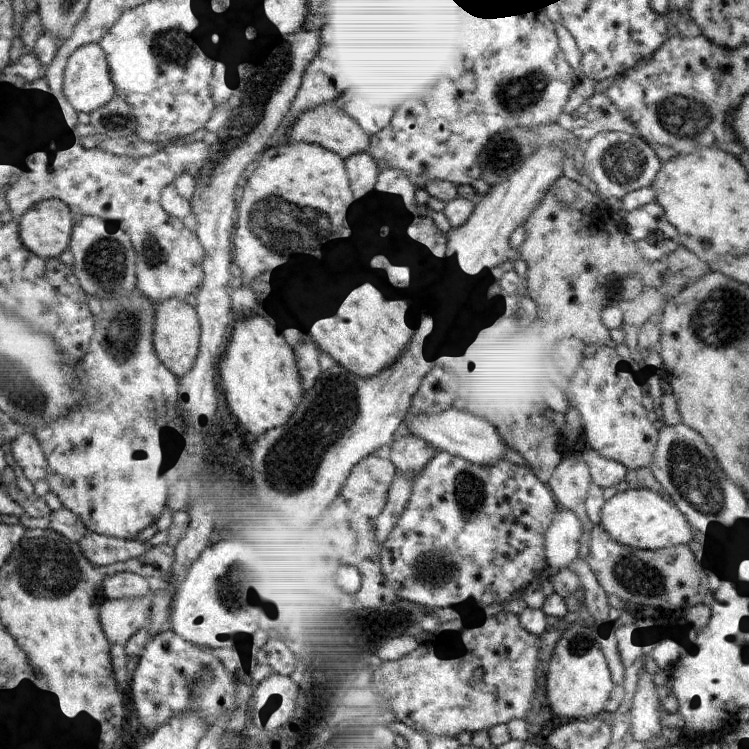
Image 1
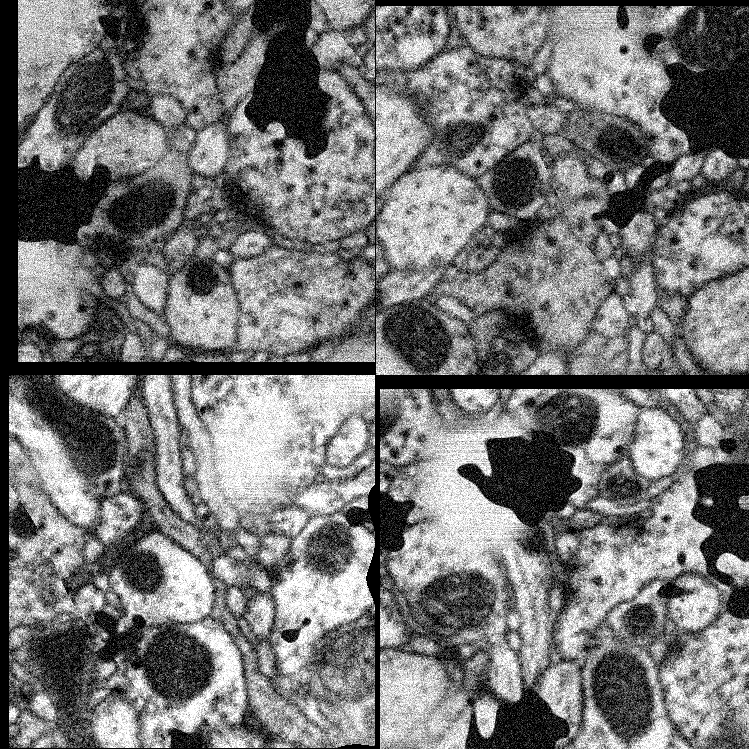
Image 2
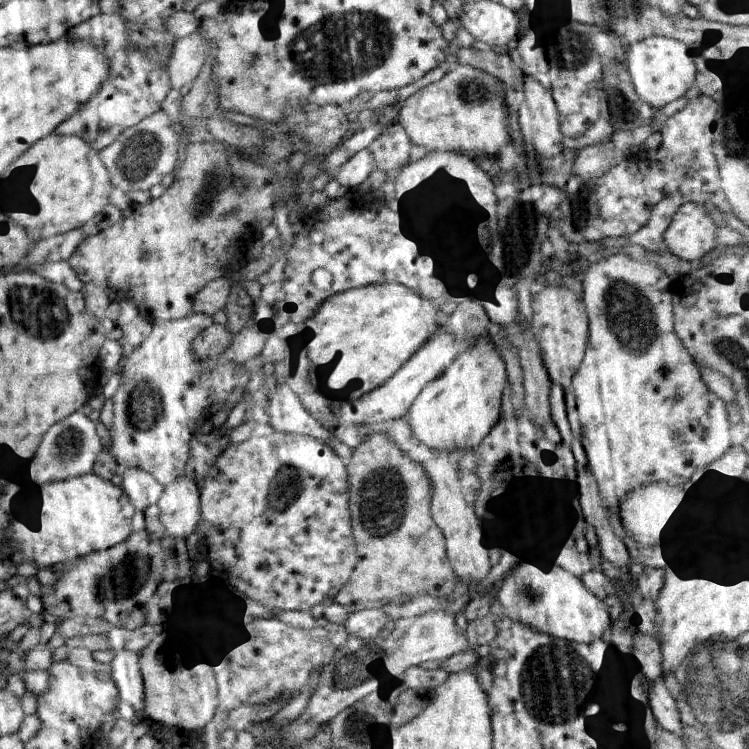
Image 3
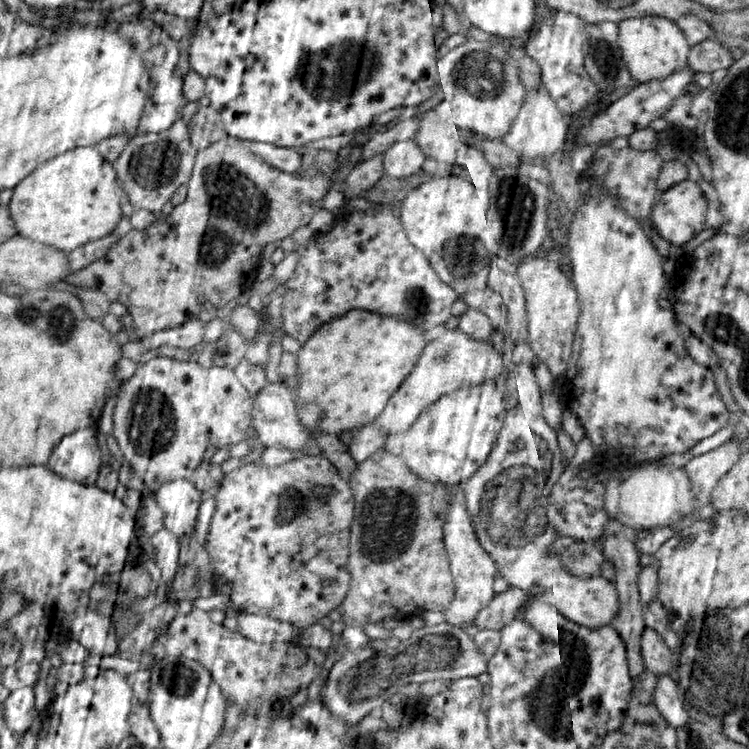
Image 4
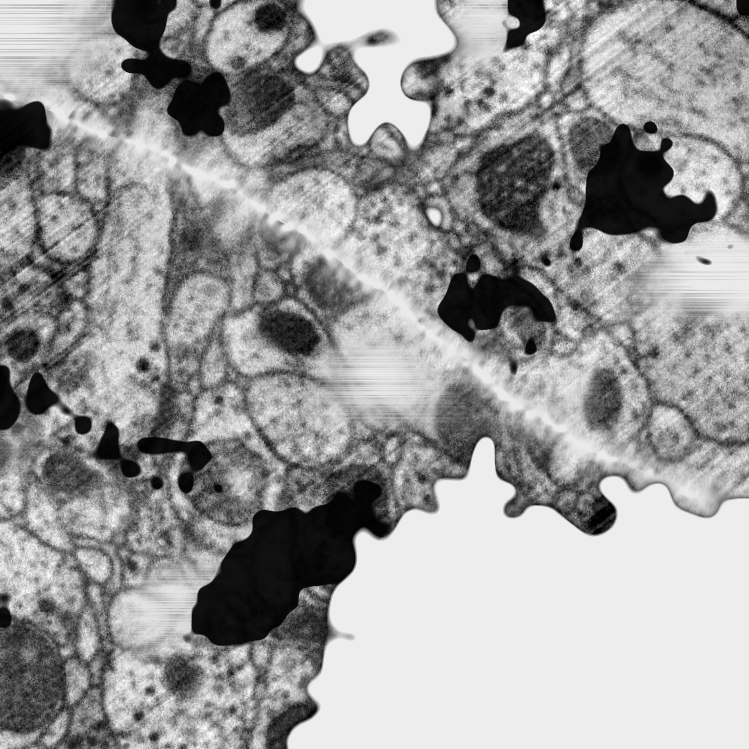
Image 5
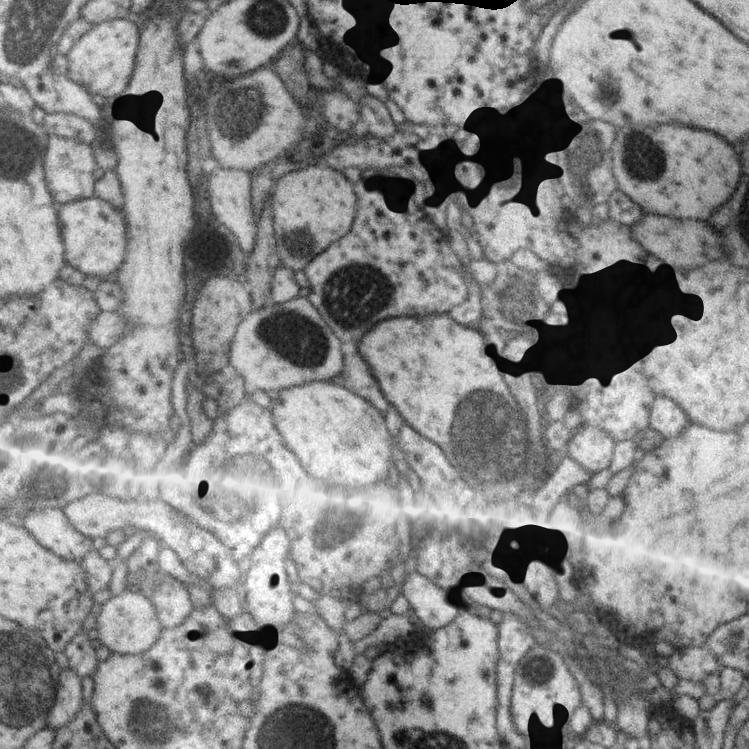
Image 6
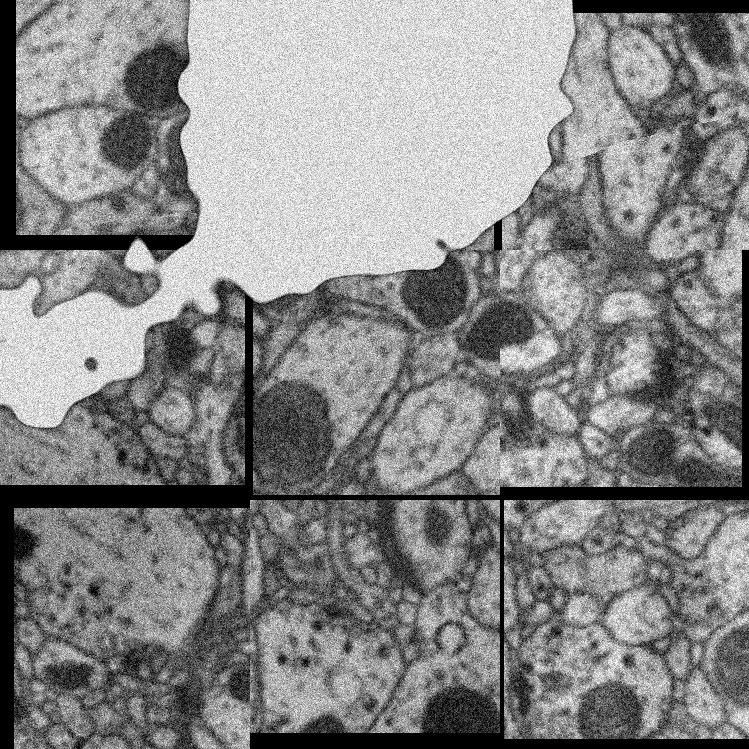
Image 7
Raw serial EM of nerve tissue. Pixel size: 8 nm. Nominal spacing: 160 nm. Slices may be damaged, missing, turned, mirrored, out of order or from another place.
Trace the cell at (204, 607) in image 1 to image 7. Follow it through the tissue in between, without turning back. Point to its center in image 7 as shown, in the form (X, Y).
(640, 617)

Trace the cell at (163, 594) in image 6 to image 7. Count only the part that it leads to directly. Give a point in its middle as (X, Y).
(584, 609)

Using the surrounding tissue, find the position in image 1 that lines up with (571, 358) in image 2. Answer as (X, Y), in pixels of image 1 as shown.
(563, 335)

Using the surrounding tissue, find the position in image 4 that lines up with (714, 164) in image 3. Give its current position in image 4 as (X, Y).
(710, 144)

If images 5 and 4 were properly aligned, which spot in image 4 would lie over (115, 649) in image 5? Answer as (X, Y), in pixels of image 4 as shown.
(621, 634)

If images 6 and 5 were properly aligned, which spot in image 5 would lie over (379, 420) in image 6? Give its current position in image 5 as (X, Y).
(359, 413)

